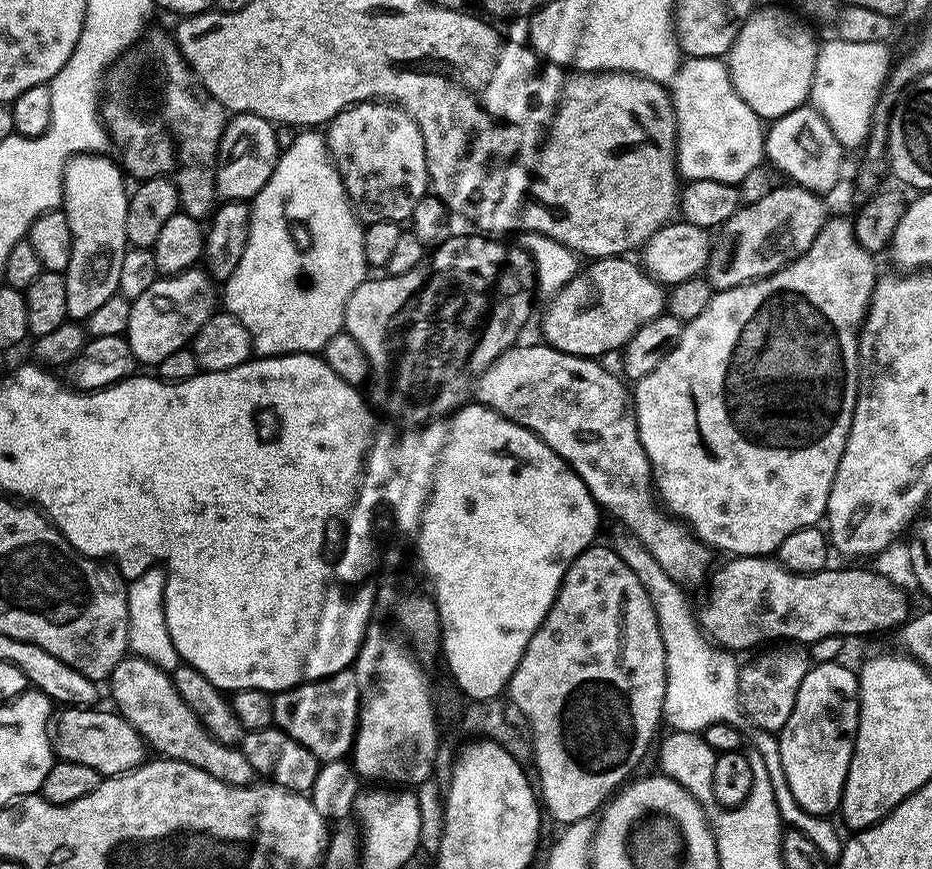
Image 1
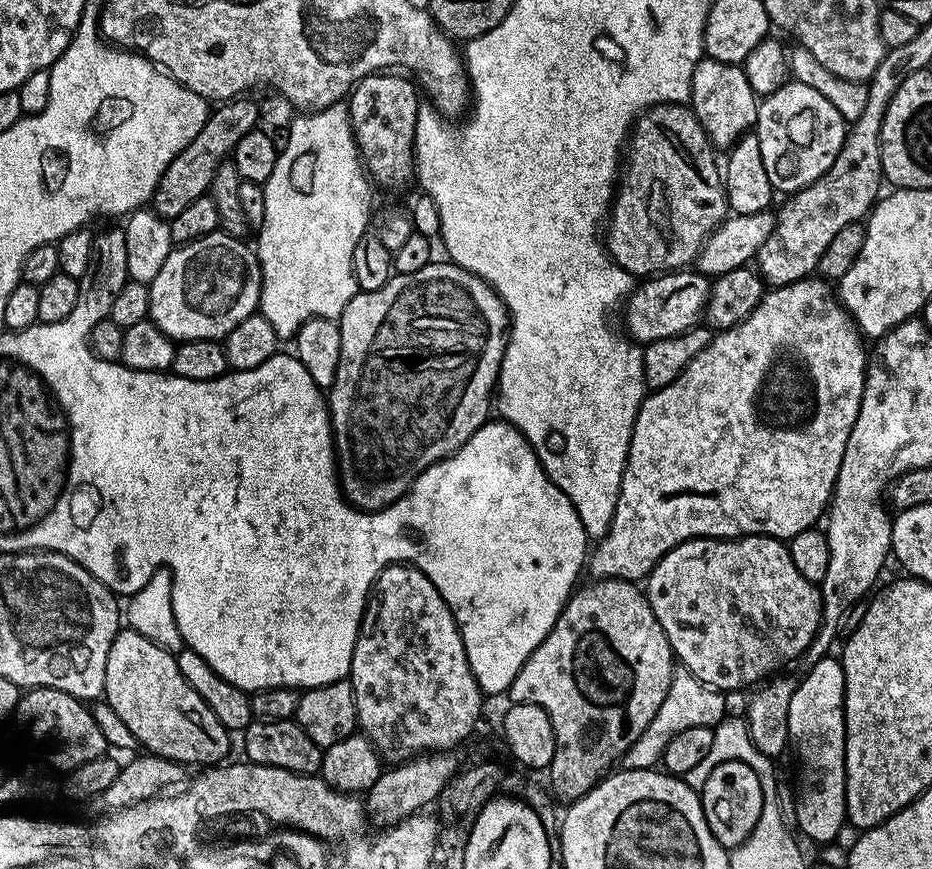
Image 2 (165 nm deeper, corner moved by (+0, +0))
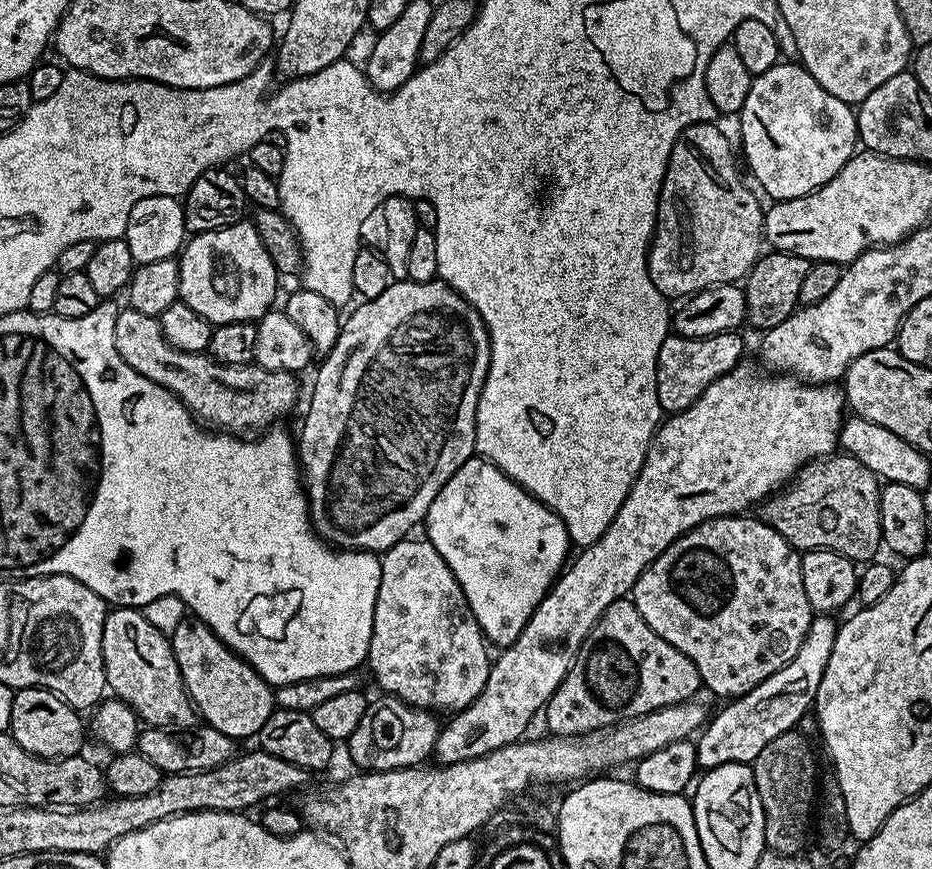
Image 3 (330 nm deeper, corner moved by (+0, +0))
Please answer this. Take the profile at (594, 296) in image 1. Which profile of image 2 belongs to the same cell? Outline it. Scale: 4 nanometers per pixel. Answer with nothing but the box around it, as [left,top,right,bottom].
[624,270,709,346]

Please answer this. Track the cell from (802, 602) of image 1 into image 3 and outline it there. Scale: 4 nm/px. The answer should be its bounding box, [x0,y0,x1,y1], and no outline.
[630,514,814,698]

